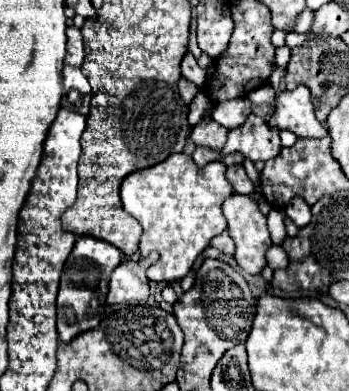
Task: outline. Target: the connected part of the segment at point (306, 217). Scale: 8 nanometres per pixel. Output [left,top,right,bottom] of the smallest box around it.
[285,199,311,229]

